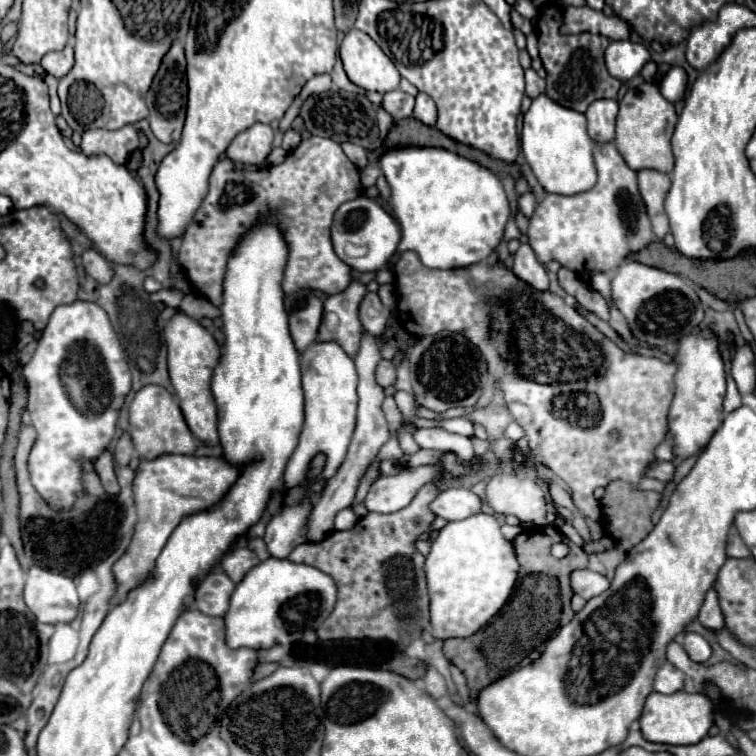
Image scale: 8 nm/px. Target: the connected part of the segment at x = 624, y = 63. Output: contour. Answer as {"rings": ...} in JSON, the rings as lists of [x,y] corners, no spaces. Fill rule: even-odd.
{"rings":[[[629,40],[611,42],[605,50],[605,66],[613,78],[627,82],[641,72],[641,68],[649,62],[649,50],[643,44],[635,44]]]}

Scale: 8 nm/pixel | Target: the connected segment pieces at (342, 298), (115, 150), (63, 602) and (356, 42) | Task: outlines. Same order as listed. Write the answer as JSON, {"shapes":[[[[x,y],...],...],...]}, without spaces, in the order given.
{"shapes":[[[[351,282],[341,294],[329,296],[323,304],[323,320],[319,326],[317,340],[335,340],[351,358],[357,356],[357,342],[361,342],[361,322],[359,322],[359,302],[367,288],[359,282]]],[[[123,126],[119,130],[85,130],[81,148],[85,154],[105,154],[115,164],[125,164],[129,152],[139,148],[139,136],[133,126]]],[[[39,566],[27,572],[25,604],[43,624],[69,624],[79,612],[73,580]]],[[[349,30],[341,42],[339,56],[353,84],[381,94],[399,88],[401,76],[397,68],[365,32]]]]}

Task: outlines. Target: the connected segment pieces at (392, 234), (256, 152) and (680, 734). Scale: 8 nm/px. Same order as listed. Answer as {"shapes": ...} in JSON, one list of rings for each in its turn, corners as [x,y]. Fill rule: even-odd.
{"shapes":[[[[359,196],[355,200],[349,200],[345,204],[341,204],[333,216],[333,226],[331,226],[331,242],[335,248],[335,254],[353,270],[357,272],[377,272],[381,270],[389,258],[395,254],[397,244],[401,240],[401,230],[397,226],[397,222],[393,220],[391,214],[387,214],[377,202]],[[347,246],[363,246],[365,254],[363,256],[349,256],[347,254]]],[[[253,124],[237,134],[227,148],[227,156],[241,164],[263,164],[271,152],[273,130],[269,124]]],[[[679,690],[675,694],[651,692],[645,702],[645,710],[639,724],[645,740],[649,742],[697,744],[707,736],[713,724],[713,704],[705,694],[687,694],[685,690]]]]}

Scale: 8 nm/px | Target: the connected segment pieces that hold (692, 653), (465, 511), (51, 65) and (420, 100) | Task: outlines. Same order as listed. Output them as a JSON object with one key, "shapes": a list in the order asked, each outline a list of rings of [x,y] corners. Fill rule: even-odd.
{"shapes":[[[[687,632],[685,634],[685,642],[683,642],[685,652],[689,654],[691,660],[695,662],[707,662],[711,656],[711,646],[707,644],[707,640],[695,632]]],[[[447,488],[431,504],[431,510],[445,520],[463,520],[481,512],[481,498],[467,488]]],[[[69,42],[63,50],[59,52],[49,52],[45,54],[45,58],[41,58],[41,66],[53,74],[55,78],[63,78],[75,64],[75,58],[73,58],[73,42]]],[[[427,94],[417,96],[413,118],[423,122],[423,124],[427,124],[427,126],[435,126],[435,122],[437,122],[437,106]]]]}

